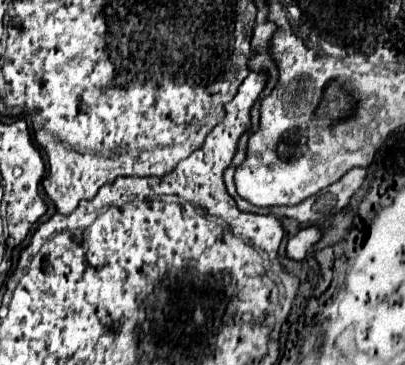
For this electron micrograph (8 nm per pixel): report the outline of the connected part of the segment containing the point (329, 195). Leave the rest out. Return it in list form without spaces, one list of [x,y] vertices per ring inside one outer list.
[[[353,168],[347,172],[337,184],[331,184],[329,188],[321,190],[319,194],[311,196],[309,200],[297,204],[297,206],[273,206],[273,208],[257,208],[243,200],[241,196],[233,196],[237,206],[245,212],[257,212],[257,214],[273,214],[277,218],[295,218],[297,222],[317,222],[323,218],[335,216],[341,208],[345,208],[351,200],[351,196],[361,188],[365,182],[367,170],[365,168]]]

